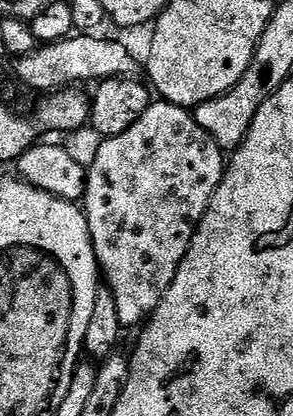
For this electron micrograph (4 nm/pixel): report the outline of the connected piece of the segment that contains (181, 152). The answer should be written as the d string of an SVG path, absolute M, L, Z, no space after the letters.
M164 101L150 102L147 113L143 113L143 117L139 117L139 121L135 121L135 125L131 125L131 129L118 135L102 138L100 142L97 152L93 155L93 164L90 162L87 167L87 189L83 200L83 210L87 217L97 265L103 276L104 286L108 287L109 292L115 297L115 306L119 312L121 326L125 329L137 326L140 328L157 310L167 289L171 289L171 281L175 281L175 273L179 269L187 249L193 244L193 235L197 231L197 226L201 224L201 219L211 205L211 197L216 193L217 186L221 184L221 178L225 176L227 159L226 156L221 156L224 155L222 147L205 132L203 125L199 125L196 114L192 110Z

